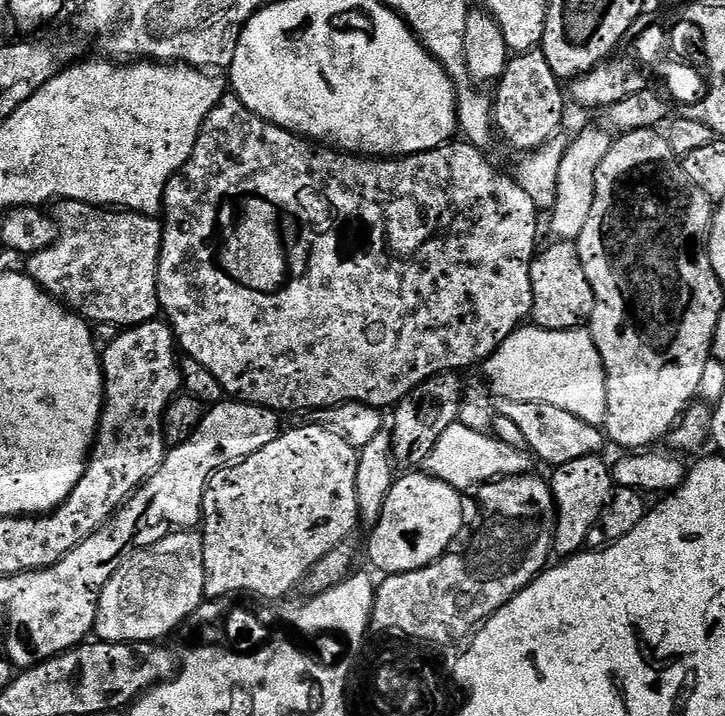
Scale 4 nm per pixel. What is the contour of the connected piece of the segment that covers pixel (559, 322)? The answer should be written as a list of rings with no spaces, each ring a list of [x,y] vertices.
[[[552,242],[549,248],[541,247],[532,257],[530,270],[532,283],[531,323],[546,330],[579,328],[591,317],[594,310],[594,290],[586,270],[582,270],[580,255],[572,242]]]

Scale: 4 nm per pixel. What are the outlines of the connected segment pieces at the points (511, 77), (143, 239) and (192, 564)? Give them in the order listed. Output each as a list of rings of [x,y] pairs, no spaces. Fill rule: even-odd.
[[[532,49],[529,52],[513,55],[506,70],[497,81],[498,90],[493,99],[493,125],[497,133],[504,137],[505,142],[520,154],[536,151],[553,139],[564,116],[564,96],[560,90],[560,78],[553,74],[543,49]]]
[[[62,200],[53,203],[51,208],[50,215],[56,222],[56,239],[48,247],[27,257],[26,275],[93,325],[117,324],[117,329],[123,330],[157,319],[162,312],[158,296],[160,247],[164,237],[161,221],[156,216],[144,216],[141,212],[113,210],[77,200]]]
[[[177,530],[171,532],[166,538],[162,538],[158,542],[148,545],[146,548],[137,548],[129,555],[128,559],[122,562],[122,566],[118,566],[118,570],[108,579],[106,586],[100,592],[100,605],[96,608],[96,626],[95,635],[101,640],[108,640],[111,644],[147,644],[149,642],[160,642],[179,629],[182,621],[187,616],[192,616],[194,610],[205,603],[204,595],[204,538],[199,531],[196,530]]]

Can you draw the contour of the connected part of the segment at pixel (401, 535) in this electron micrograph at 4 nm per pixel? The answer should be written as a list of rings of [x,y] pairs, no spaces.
[[[424,470],[400,477],[393,483],[382,518],[371,529],[368,540],[368,556],[384,574],[413,572],[433,564],[453,547],[452,539],[464,528],[465,497],[459,489]]]

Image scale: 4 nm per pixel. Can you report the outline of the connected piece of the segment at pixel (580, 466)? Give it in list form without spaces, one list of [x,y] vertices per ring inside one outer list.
[[[599,455],[578,458],[577,461],[566,462],[557,467],[552,472],[553,476],[550,476],[552,493],[556,499],[556,529],[552,534],[552,551],[557,557],[574,556],[587,545],[590,526],[594,526],[594,522],[598,522],[598,514],[602,514],[602,510],[608,505],[608,499],[612,497],[614,491],[612,470],[607,463],[604,465],[602,460]]]

